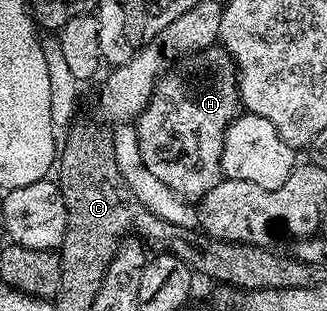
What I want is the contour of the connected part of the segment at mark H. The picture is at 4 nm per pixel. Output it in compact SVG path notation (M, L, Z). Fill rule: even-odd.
M217 51L212 58L206 56L208 55L201 56L201 61L196 61L193 65L173 64L156 81L148 105L134 121L138 151L142 151L142 163L146 163L150 175L162 179L162 183L173 189L177 197L185 199L204 197L221 181L220 156L224 146L224 136L229 123L242 113L238 73L228 54Z

